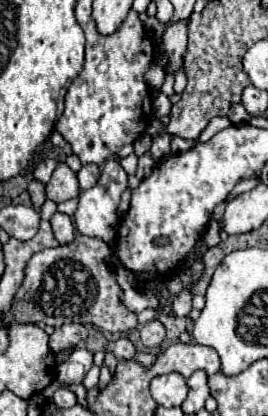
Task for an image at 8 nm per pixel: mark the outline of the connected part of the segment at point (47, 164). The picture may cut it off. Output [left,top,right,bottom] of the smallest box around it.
[35,159,57,183]

